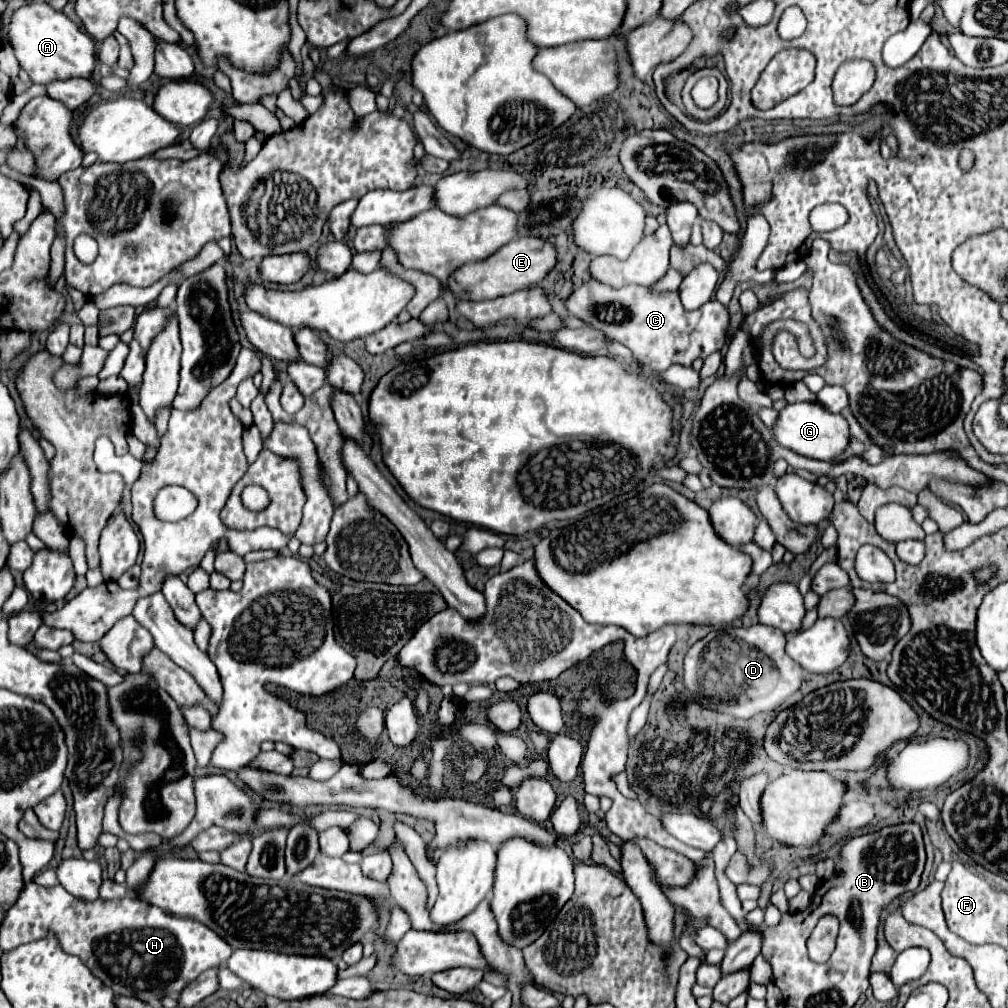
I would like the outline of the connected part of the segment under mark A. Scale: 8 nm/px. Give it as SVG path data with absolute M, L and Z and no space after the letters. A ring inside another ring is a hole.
M25 5L11 13L9 41L13 53L25 73L31 73L33 83L45 85L47 81L69 77L91 77L95 69L95 43L85 35L63 11L49 5Z

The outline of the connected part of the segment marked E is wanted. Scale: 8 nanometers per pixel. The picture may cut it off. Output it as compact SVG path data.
M519 237L509 245L503 245L499 253L491 255L487 261L477 261L471 265L463 265L463 269L455 271L455 277L449 281L449 289L453 291L455 299L497 299L501 295L511 295L525 287L537 285L543 281L557 263L557 249L551 241L541 237Z

